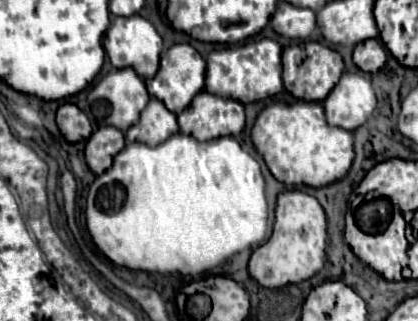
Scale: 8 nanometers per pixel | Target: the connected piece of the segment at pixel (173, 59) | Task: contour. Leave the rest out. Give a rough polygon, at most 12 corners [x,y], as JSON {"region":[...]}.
{"region":[[192,45],[168,49],[146,81],[178,115],[204,89],[206,61]]}

